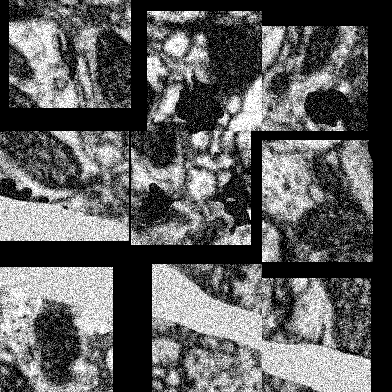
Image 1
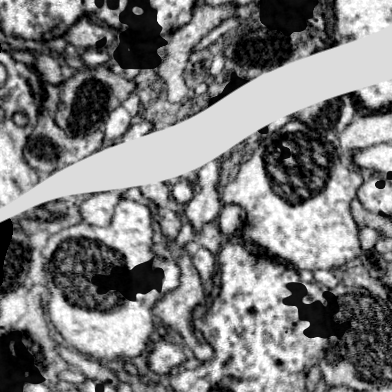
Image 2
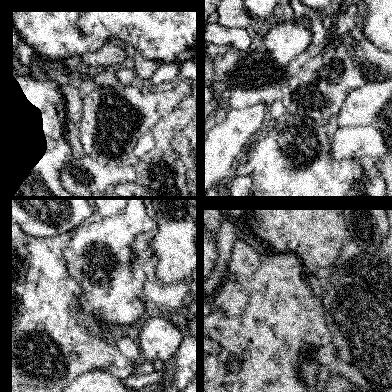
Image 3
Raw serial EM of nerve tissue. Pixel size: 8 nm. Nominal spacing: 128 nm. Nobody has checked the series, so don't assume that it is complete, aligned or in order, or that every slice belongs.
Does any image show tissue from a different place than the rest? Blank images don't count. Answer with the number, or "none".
none

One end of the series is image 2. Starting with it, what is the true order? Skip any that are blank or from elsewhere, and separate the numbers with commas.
2, 3, 1

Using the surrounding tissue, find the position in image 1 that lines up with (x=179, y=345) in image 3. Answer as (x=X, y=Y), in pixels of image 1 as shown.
(x=186, y=356)

